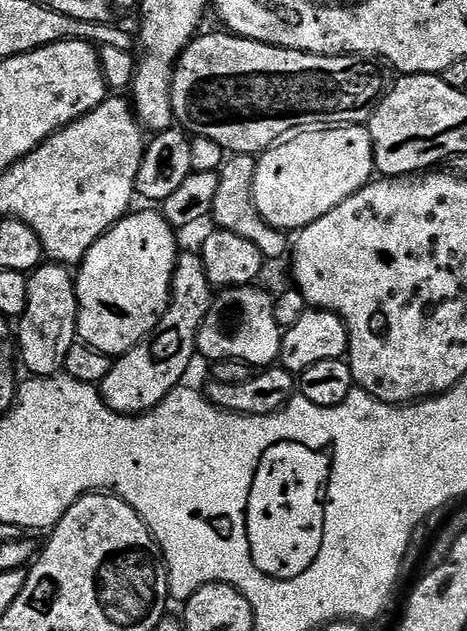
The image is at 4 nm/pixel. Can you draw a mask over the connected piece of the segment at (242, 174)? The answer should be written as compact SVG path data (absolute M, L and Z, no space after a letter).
M229 154L218 172L218 194L214 197L214 209L210 216L211 222L221 231L229 231L242 241L250 241L257 247L265 260L280 259L289 254L290 239L285 232L270 226L262 217L258 205L254 205L254 173L258 170L258 159L255 155Z

